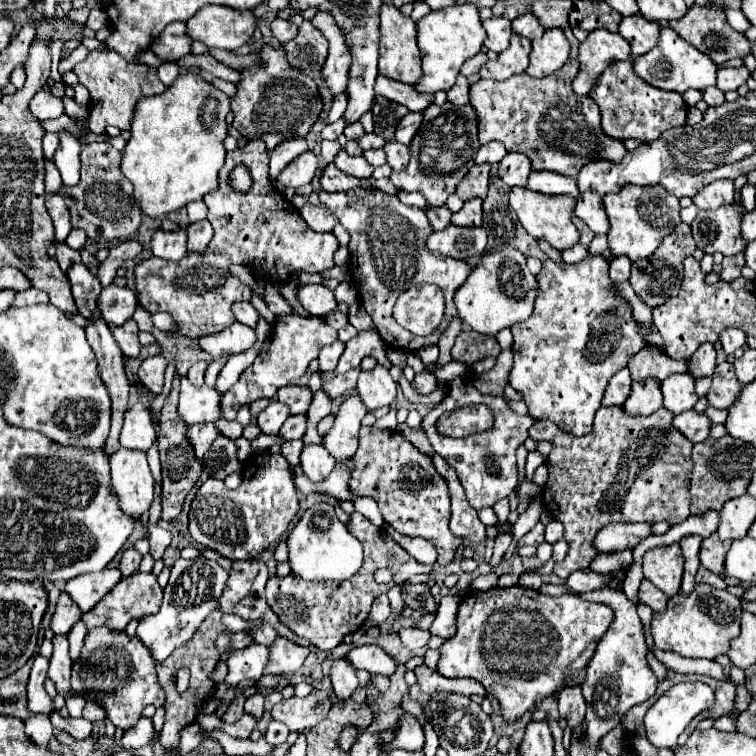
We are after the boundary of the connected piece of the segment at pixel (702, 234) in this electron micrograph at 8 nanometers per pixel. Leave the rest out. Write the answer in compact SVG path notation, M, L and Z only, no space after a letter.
M726 205L714 211L698 211L692 223L692 235L704 253L736 255L744 251L744 239L740 237L740 217L734 205Z

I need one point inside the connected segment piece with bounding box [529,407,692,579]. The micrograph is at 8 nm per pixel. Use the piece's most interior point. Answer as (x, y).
(627, 469)

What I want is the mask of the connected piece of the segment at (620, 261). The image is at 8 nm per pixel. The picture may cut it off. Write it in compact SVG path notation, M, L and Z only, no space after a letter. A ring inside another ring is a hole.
M616 257L616 259L612 259L610 261L610 279L614 283L626 281L630 277L630 267L632 267L632 263L630 263L628 257Z

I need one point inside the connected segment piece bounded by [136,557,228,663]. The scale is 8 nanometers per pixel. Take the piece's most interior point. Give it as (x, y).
(195, 586)

